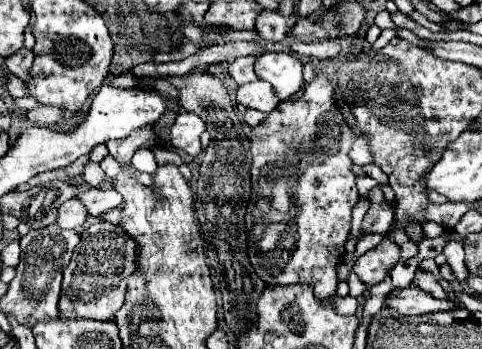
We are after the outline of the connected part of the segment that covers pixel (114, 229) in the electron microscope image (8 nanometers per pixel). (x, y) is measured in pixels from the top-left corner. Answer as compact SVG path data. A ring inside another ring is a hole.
M98 222L80 234L80 244L74 248L72 260L64 270L60 312L66 318L92 318L92 320L112 320L124 304L126 282L136 270L138 246L122 226Z

